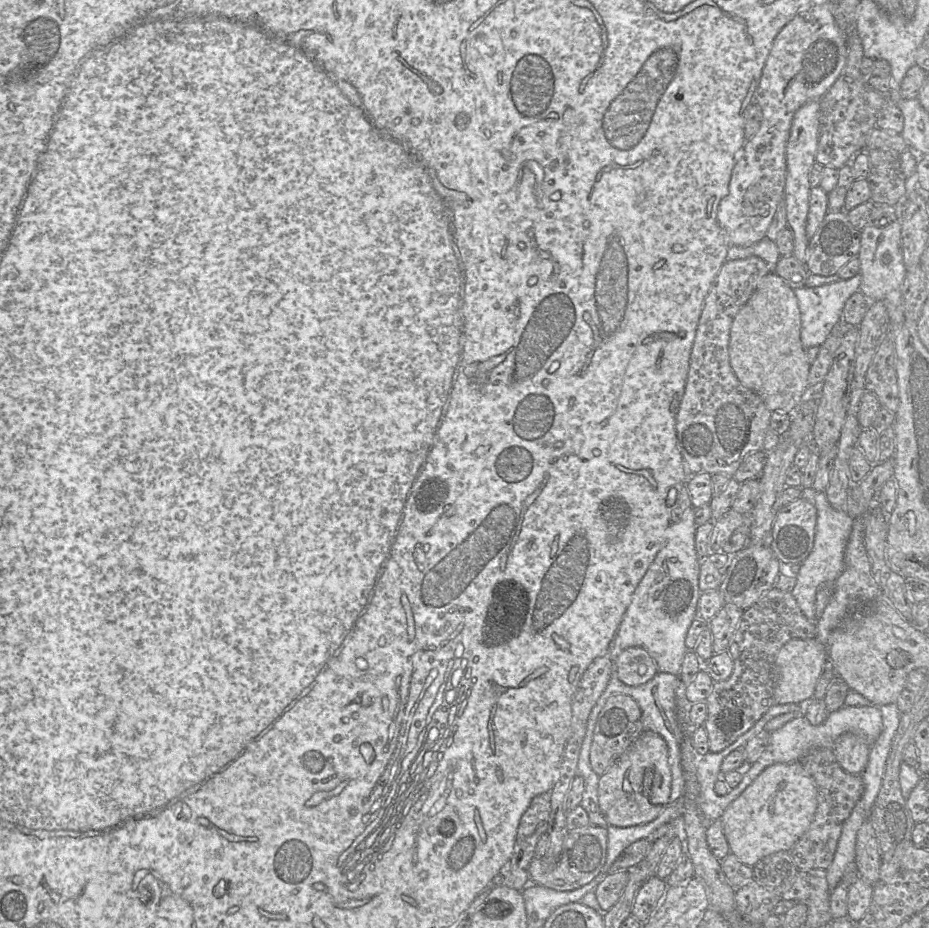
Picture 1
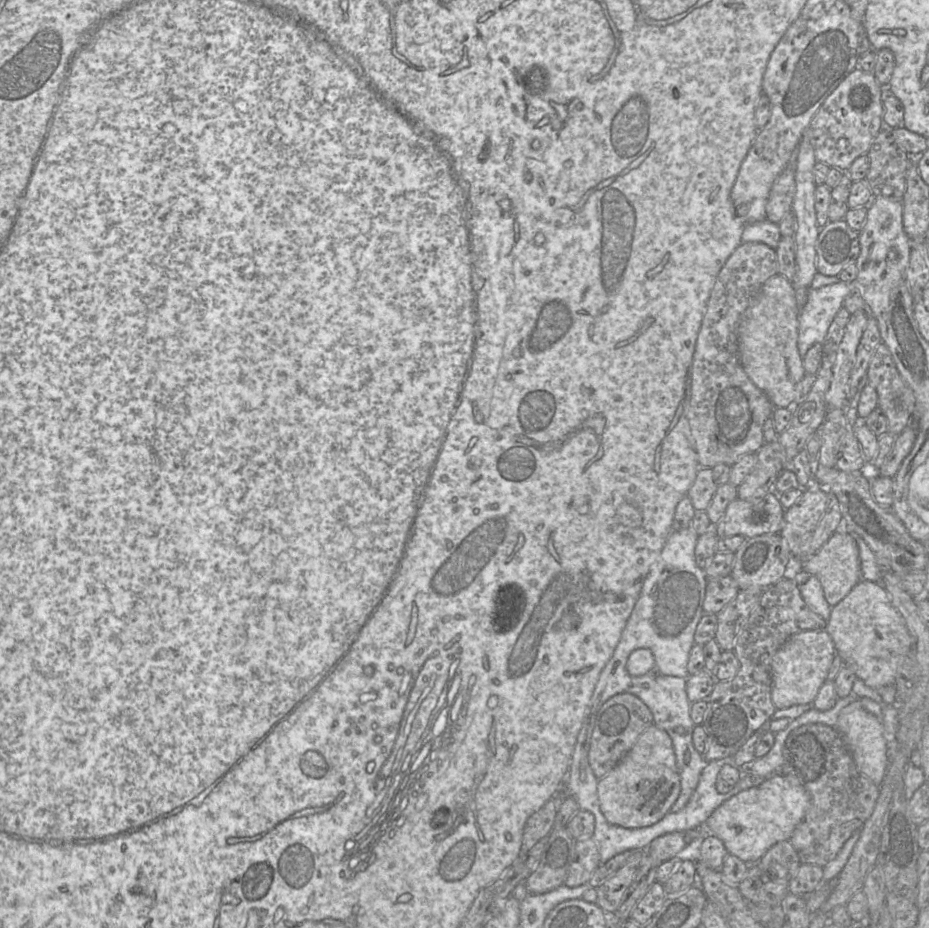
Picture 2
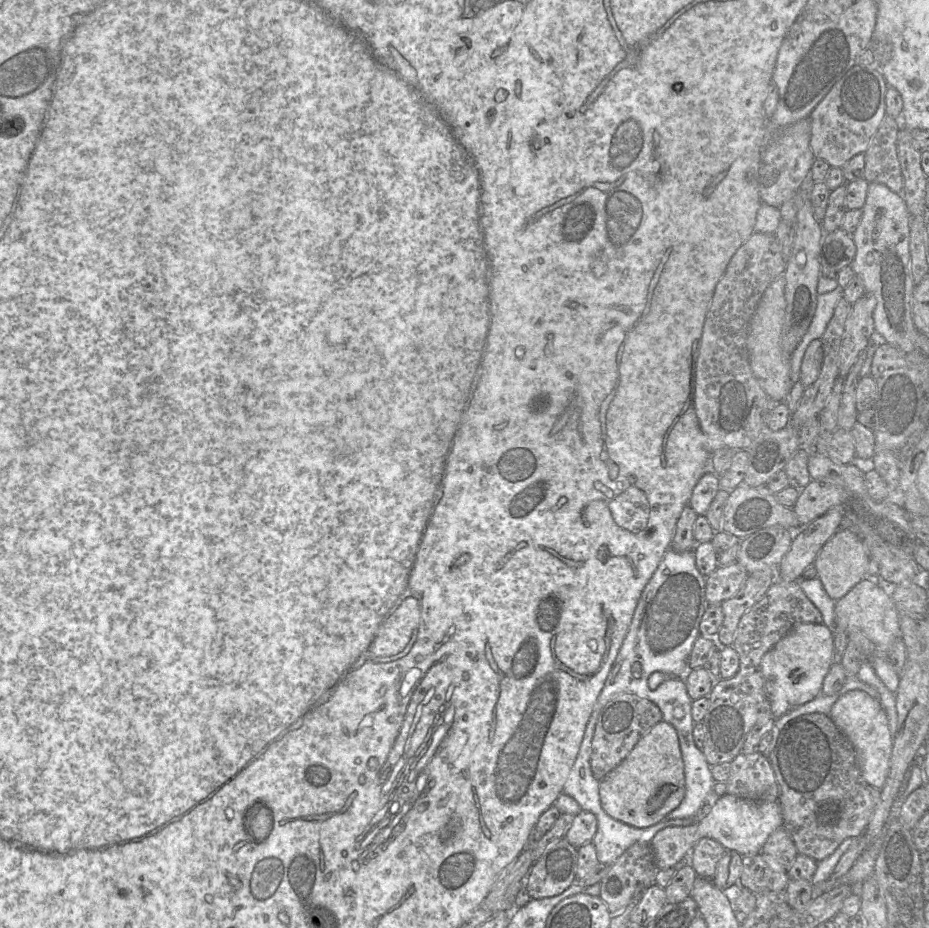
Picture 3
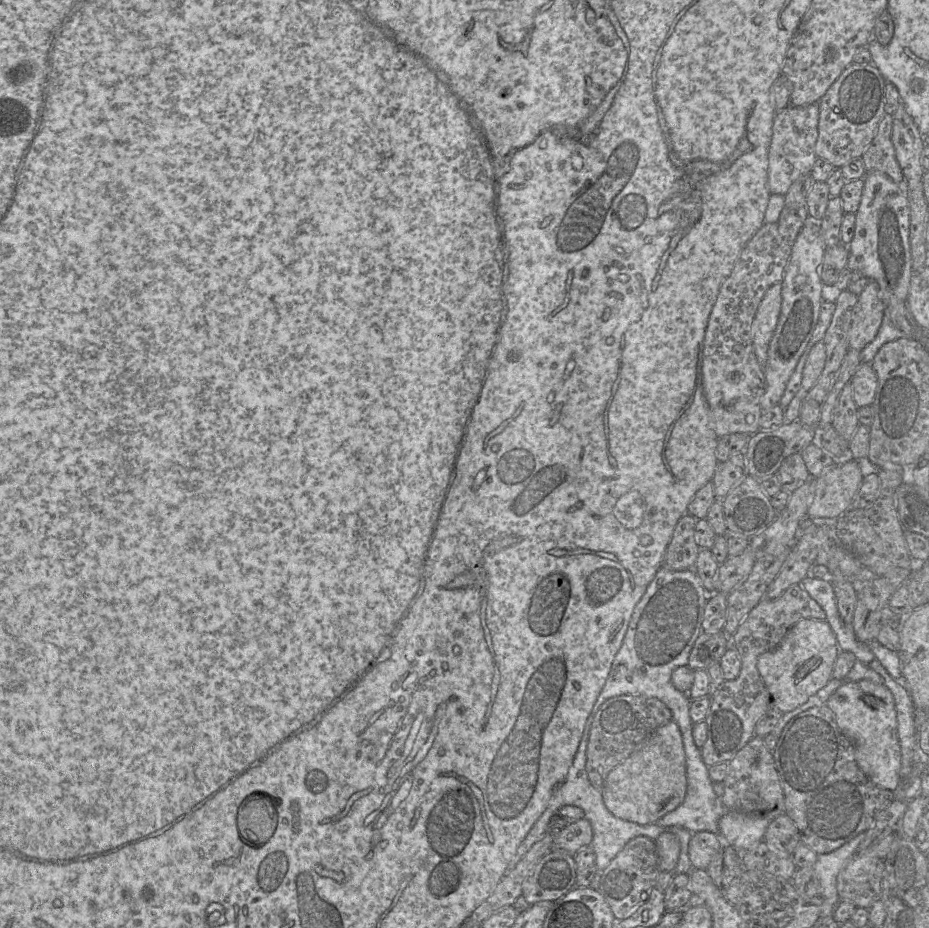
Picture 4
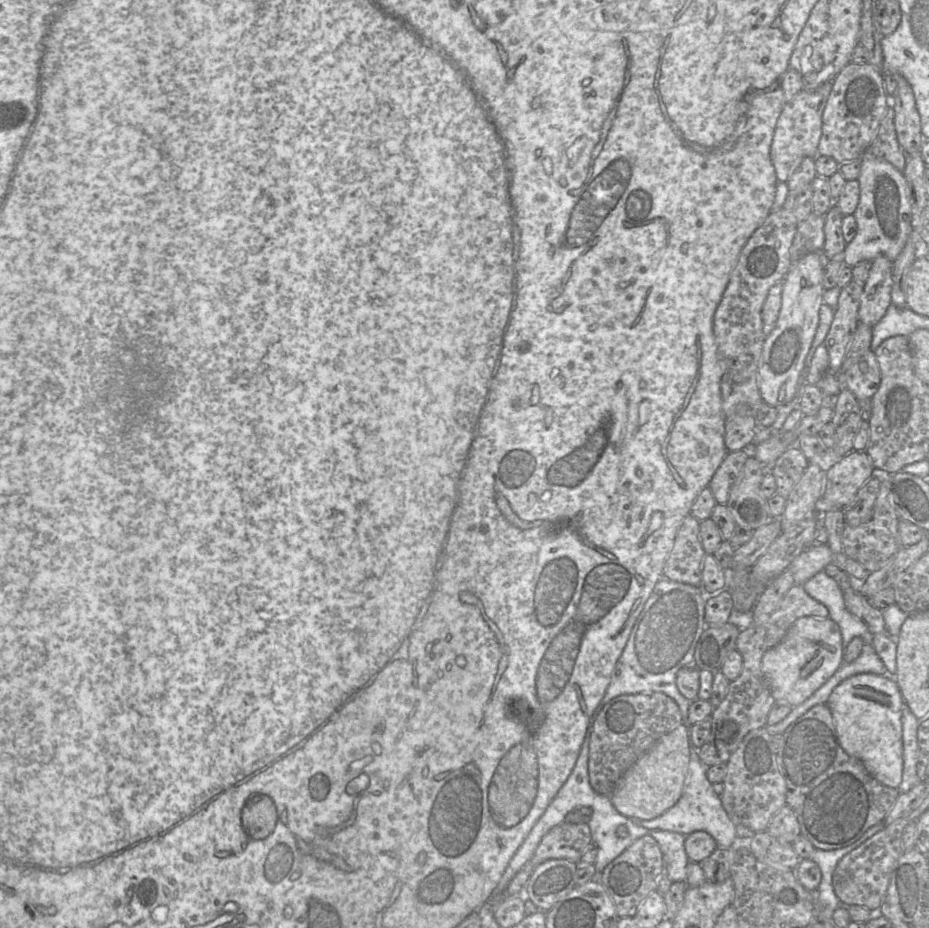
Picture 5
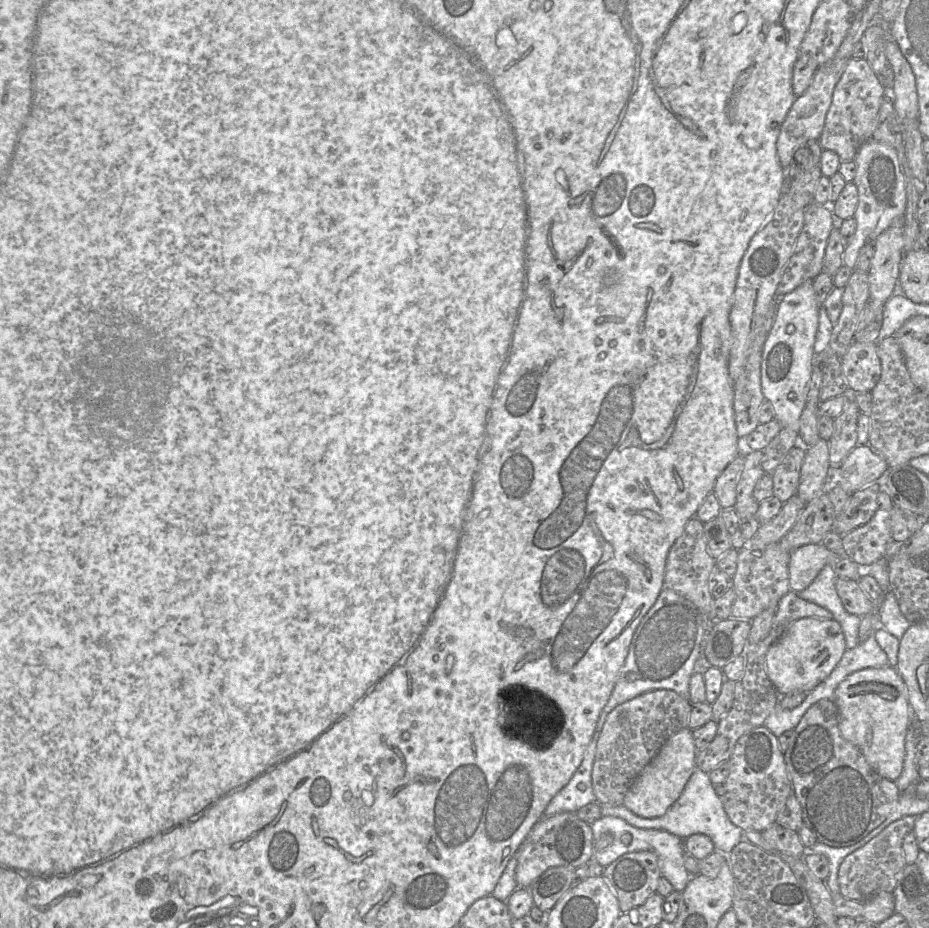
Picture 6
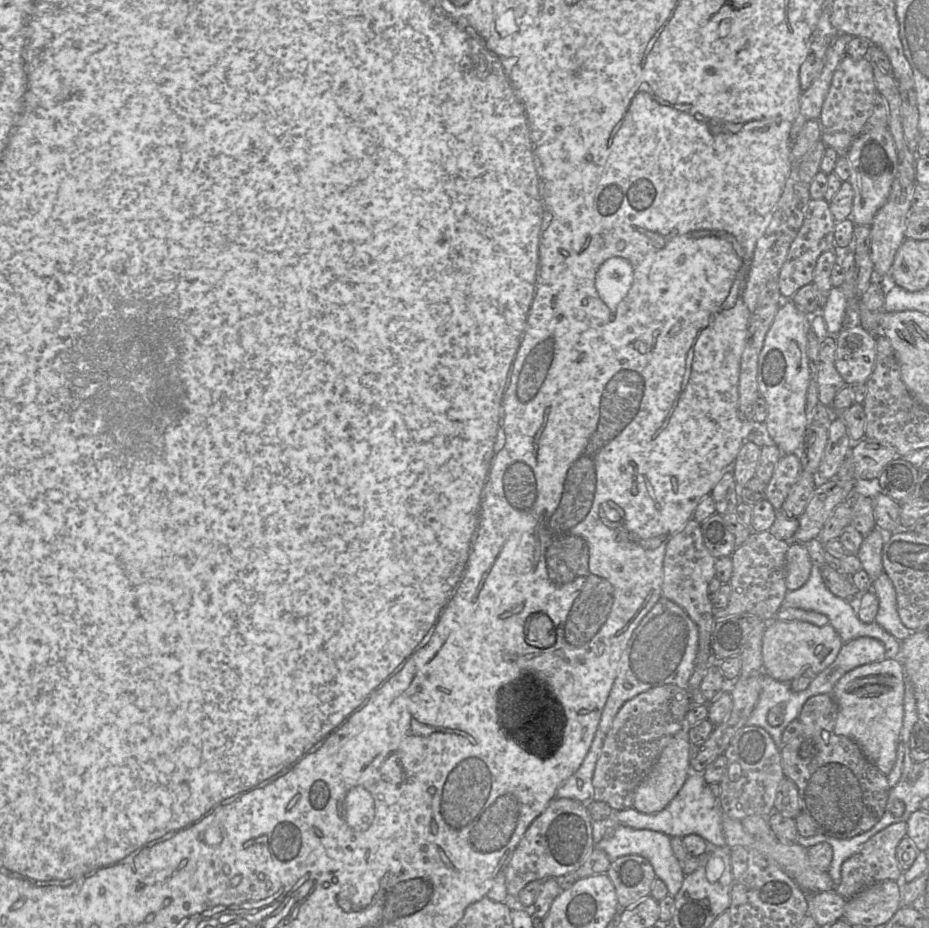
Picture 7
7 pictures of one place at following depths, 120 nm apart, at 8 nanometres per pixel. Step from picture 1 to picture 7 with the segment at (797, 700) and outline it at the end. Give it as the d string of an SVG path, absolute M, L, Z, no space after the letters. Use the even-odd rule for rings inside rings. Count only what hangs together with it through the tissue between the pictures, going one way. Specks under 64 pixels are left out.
M773 619L766 623L762 637L763 672L780 682L790 682L807 670L817 675L835 661L843 644L830 624L819 627L809 622Z

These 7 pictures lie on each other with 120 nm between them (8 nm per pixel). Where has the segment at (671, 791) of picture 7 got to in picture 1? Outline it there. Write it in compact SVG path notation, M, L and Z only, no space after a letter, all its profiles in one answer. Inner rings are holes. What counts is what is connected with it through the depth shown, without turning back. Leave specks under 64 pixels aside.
M643 730L599 777L599 807L607 823L616 827L641 825L654 820L669 804L670 794L668 747L663 737L651 730Z

